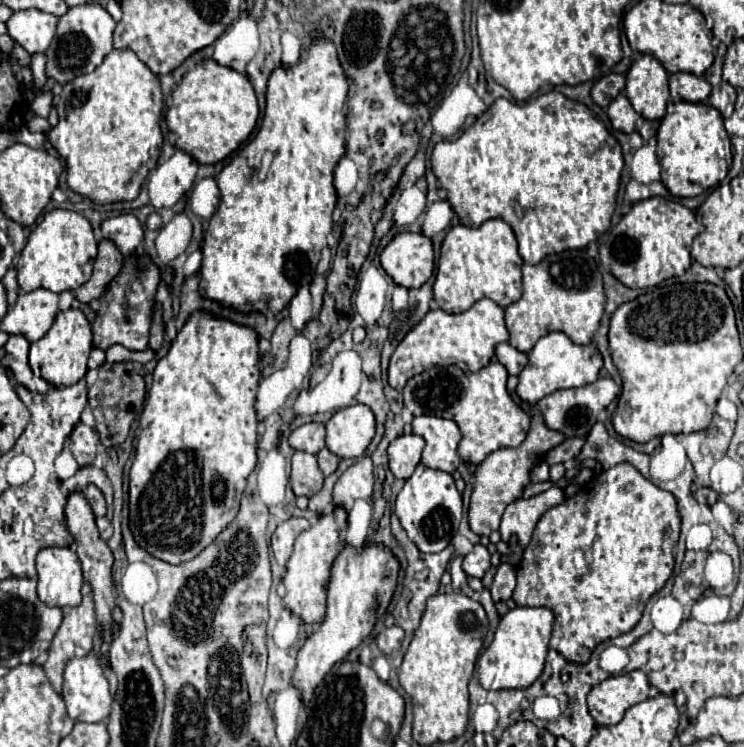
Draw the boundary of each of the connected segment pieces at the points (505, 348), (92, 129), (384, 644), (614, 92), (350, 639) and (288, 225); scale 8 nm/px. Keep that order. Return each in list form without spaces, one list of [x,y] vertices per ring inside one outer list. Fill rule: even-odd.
[[[498,344],[496,348],[496,358],[500,364],[504,364],[504,368],[508,370],[508,374],[520,374],[524,370],[524,366],[528,364],[528,354],[516,350],[514,346],[510,344]]]
[[[112,50],[92,74],[78,76],[74,82],[66,84],[56,106],[60,120],[50,130],[48,140],[66,162],[68,186],[96,204],[134,200],[150,168],[156,168],[162,152],[164,140],[160,122],[163,109],[164,100],[158,76],[152,74],[132,50]]]
[[[392,626],[392,628],[386,628],[384,632],[378,634],[376,644],[378,644],[378,648],[380,648],[382,654],[390,656],[392,652],[396,652],[400,648],[402,638],[404,638],[404,630],[400,626]]]
[[[606,74],[606,76],[602,76],[594,86],[592,86],[592,100],[598,104],[598,106],[602,106],[602,108],[606,108],[620,92],[624,90],[624,76],[622,74]]]
[[[382,542],[380,544],[364,544],[362,548],[354,548],[354,546],[346,544],[342,548],[342,552],[338,554],[338,558],[336,558],[336,562],[332,566],[332,572],[330,572],[326,618],[320,624],[320,628],[306,640],[306,644],[298,652],[298,664],[296,664],[296,670],[294,670],[294,684],[296,684],[296,688],[300,688],[300,694],[302,694],[304,702],[312,700],[316,686],[330,672],[330,668],[336,662],[344,660],[350,650],[358,648],[362,644],[362,640],[370,636],[370,632],[374,630],[376,620],[386,614],[386,610],[388,610],[388,606],[392,602],[392,596],[394,596],[396,584],[398,584],[398,574],[400,574],[400,560]]]
[[[314,28],[310,30],[310,46],[304,50],[306,56],[302,56],[298,60],[298,64],[294,66],[278,66],[272,74],[270,74],[270,80],[268,80],[268,90],[266,90],[266,110],[263,112],[263,120],[256,134],[256,138],[246,144],[240,152],[238,152],[240,160],[247,161],[247,169],[242,170],[242,166],[226,166],[216,178],[218,182],[218,188],[220,188],[220,194],[229,194],[229,196],[222,196],[218,210],[212,214],[210,222],[208,222],[208,230],[204,232],[204,242],[202,242],[202,266],[200,266],[200,288],[204,292],[206,298],[212,298],[212,300],[218,300],[220,304],[224,306],[232,306],[240,312],[252,312],[252,310],[258,310],[262,314],[278,314],[284,306],[288,306],[290,298],[294,296],[294,290],[298,290],[298,286],[302,284],[308,284],[316,272],[316,264],[320,260],[320,252],[322,248],[326,246],[326,236],[330,234],[332,230],[332,210],[336,206],[336,200],[338,200],[338,194],[336,194],[336,188],[334,188],[334,168],[336,164],[340,162],[340,158],[346,154],[346,142],[344,142],[344,132],[346,132],[346,114],[344,114],[344,102],[346,102],[346,96],[348,96],[348,78],[344,76],[344,70],[342,70],[342,64],[338,60],[338,54],[336,54],[336,44],[324,36],[322,30]],[[266,150],[272,150],[274,152],[274,160],[268,168],[268,174],[264,180],[258,178],[258,170],[260,170],[262,157]]]

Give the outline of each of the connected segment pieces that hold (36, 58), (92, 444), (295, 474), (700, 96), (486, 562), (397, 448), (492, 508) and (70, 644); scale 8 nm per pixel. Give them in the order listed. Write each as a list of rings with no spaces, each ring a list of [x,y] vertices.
[[[32,54],[32,60],[30,64],[34,76],[34,87],[40,92],[44,84],[47,81],[46,77],[46,56],[44,54]]]
[[[78,422],[70,434],[70,450],[80,466],[92,464],[96,456],[96,444],[98,444],[98,434],[86,424]]]
[[[294,452],[292,456],[292,472],[290,472],[290,484],[296,496],[312,498],[318,494],[324,486],[324,474],[318,466],[318,460],[314,454],[308,452]]]
[[[676,72],[670,74],[670,94],[672,100],[686,100],[686,102],[706,102],[710,96],[710,84],[696,74],[690,72]]]
[[[476,544],[476,546],[472,548],[472,552],[464,556],[462,568],[464,568],[464,572],[466,572],[468,576],[482,578],[484,572],[490,568],[490,552],[486,550],[486,546]]]
[[[402,434],[388,446],[390,470],[396,478],[410,478],[416,464],[420,462],[420,452],[426,446],[424,438],[418,434]]]
[[[534,412],[528,436],[526,436],[526,440],[518,448],[514,448],[514,450],[496,450],[494,454],[490,454],[476,468],[476,474],[474,474],[476,482],[474,482],[474,492],[472,492],[470,508],[468,508],[468,522],[470,522],[470,528],[476,534],[490,536],[494,530],[498,530],[504,508],[510,502],[518,500],[522,496],[524,486],[530,482],[532,466],[540,464],[546,458],[548,450],[558,446],[562,440],[564,440],[562,434],[558,434],[554,430],[548,430],[546,424],[542,422],[542,416],[538,412]]]
[[[82,586],[82,602],[70,608],[64,614],[64,620],[54,634],[54,640],[48,650],[48,660],[44,664],[46,676],[52,682],[54,690],[62,688],[62,666],[74,656],[86,656],[92,650],[96,634],[96,612],[94,612],[94,594],[92,586]]]

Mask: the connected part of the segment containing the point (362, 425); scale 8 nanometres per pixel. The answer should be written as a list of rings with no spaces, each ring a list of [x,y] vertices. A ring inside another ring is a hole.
[[[366,404],[338,410],[326,424],[326,448],[338,458],[362,456],[376,432],[374,412]]]

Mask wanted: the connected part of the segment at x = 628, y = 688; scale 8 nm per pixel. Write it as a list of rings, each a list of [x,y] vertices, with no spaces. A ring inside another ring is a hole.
[[[642,670],[610,676],[588,694],[590,716],[602,726],[618,724],[630,706],[644,702],[648,696],[650,684]]]

